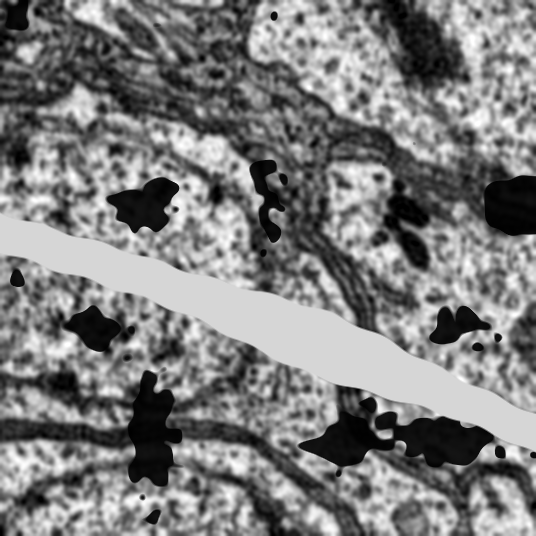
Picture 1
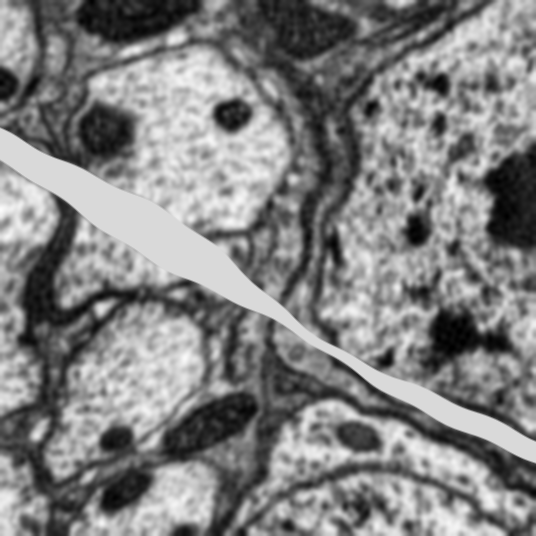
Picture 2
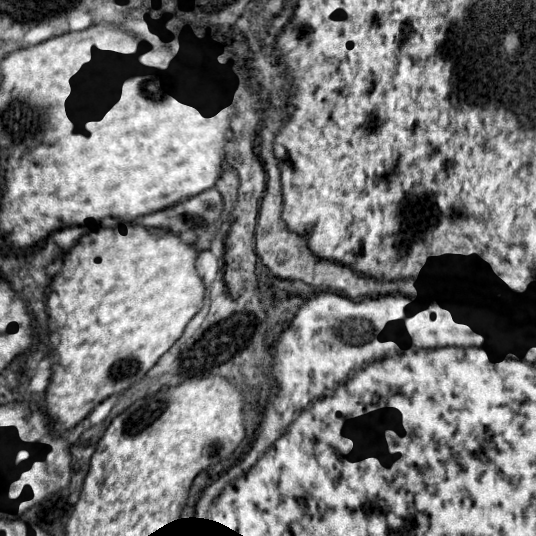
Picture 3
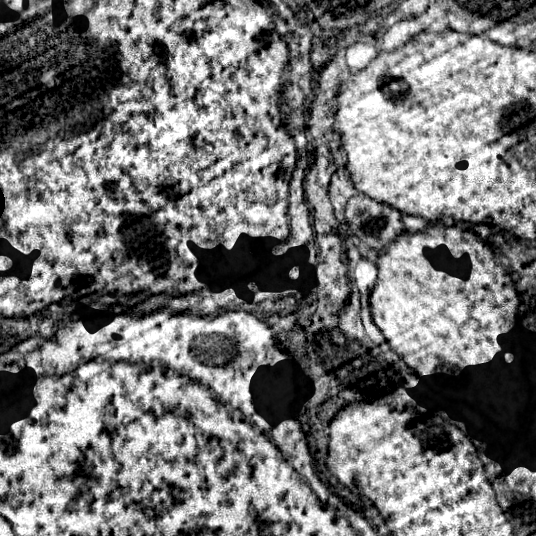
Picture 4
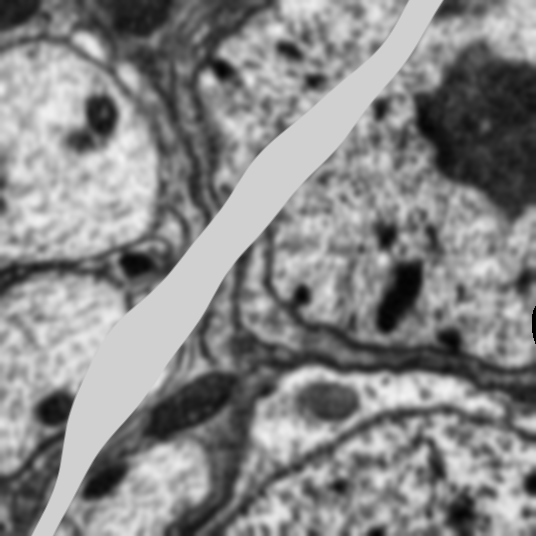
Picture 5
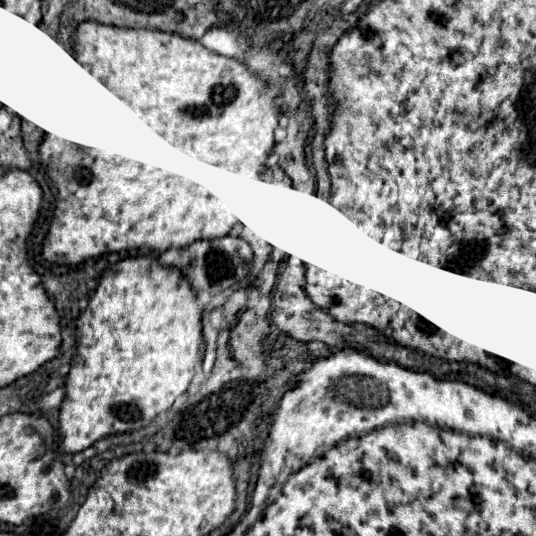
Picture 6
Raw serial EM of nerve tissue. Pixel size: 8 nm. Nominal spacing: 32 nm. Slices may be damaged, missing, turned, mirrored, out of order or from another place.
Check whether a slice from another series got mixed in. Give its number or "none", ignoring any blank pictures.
1

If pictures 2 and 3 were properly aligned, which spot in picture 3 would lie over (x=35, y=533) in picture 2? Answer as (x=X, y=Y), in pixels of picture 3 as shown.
(x=59, y=476)

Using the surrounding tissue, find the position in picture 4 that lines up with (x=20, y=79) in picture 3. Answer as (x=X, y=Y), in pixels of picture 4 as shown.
(x=519, y=79)

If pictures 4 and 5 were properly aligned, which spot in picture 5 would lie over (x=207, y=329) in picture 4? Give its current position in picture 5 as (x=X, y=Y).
(x=343, y=383)

